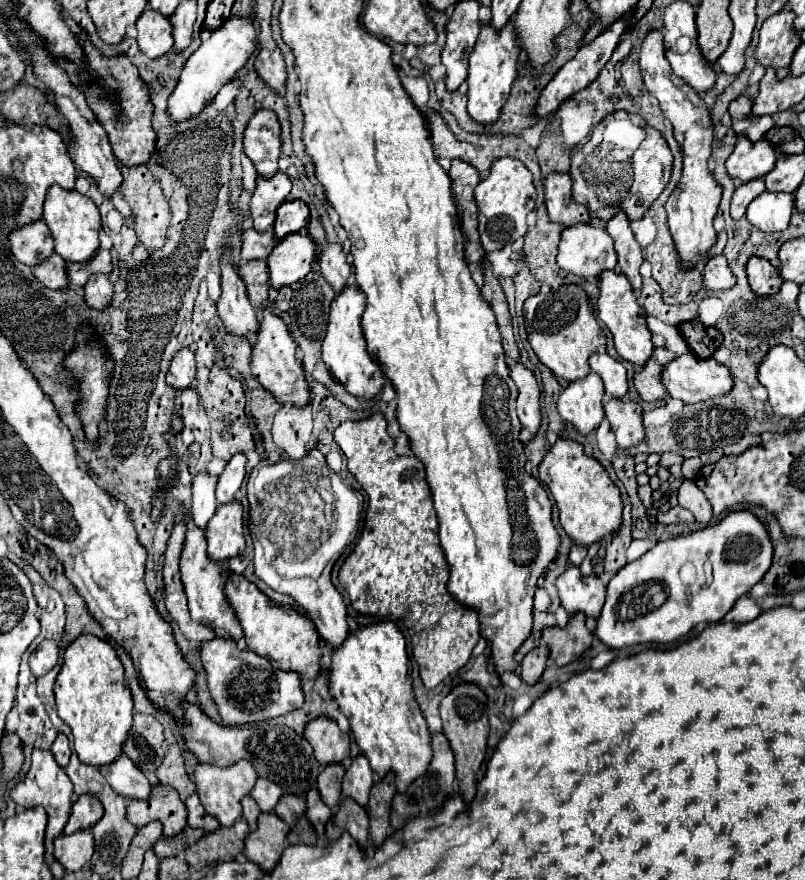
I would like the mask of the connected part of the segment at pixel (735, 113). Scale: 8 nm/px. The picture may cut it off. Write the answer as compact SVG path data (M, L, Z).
M740 96L730 102L728 112L732 116L732 128L736 136L746 136L750 142L760 140L772 126L770 116L752 116L752 100L748 96Z

